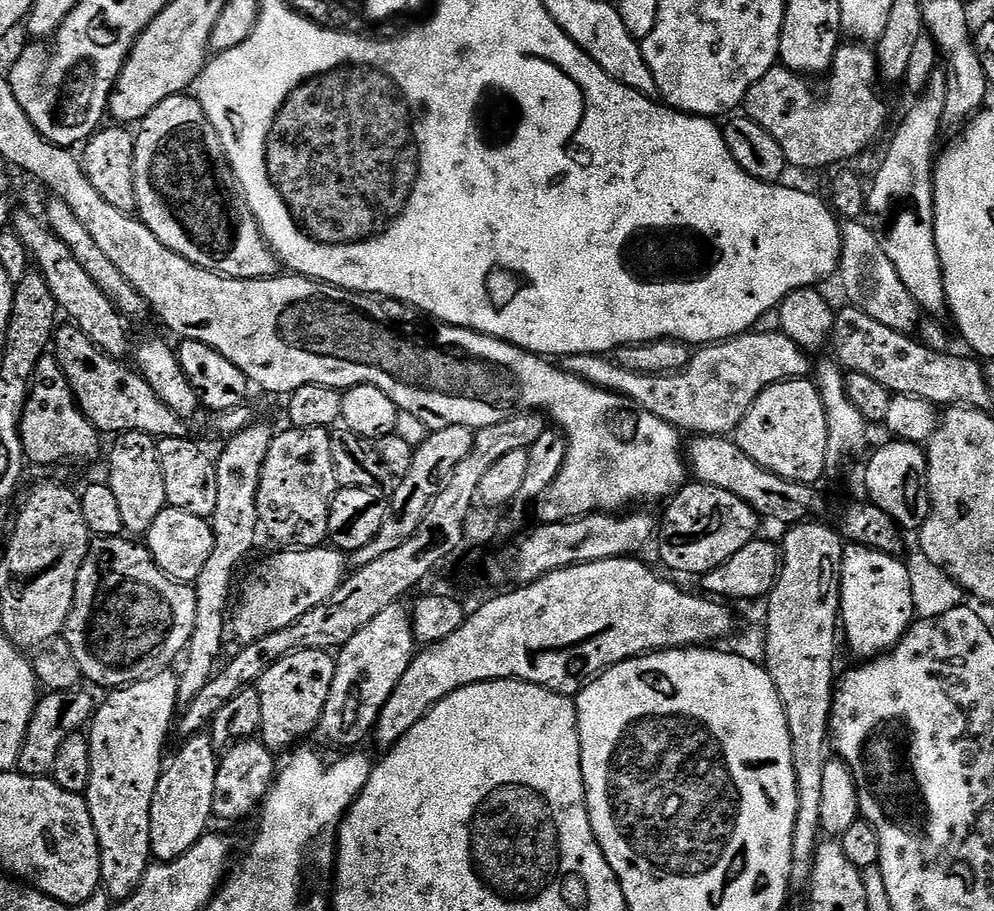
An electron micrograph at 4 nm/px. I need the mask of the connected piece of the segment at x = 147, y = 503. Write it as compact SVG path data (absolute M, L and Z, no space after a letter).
M125 432L115 437L116 445L108 456L106 482L114 490L124 532L132 538L147 537L154 518L168 507L166 482L162 482L162 462L158 458L157 441L141 432Z

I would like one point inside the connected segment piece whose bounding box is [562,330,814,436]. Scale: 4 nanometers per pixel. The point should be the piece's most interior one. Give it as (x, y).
(709, 397)

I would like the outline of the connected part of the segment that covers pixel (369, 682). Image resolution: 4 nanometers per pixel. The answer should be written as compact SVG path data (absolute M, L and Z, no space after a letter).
M400 602L386 606L386 610L367 626L362 626L336 656L334 682L330 686L330 698L326 698L318 732L343 750L355 749L367 736L369 739L373 735L386 698L394 694L394 686L402 682L402 674L406 674L418 651L416 632L412 629L413 613L409 609L407 612L404 606Z

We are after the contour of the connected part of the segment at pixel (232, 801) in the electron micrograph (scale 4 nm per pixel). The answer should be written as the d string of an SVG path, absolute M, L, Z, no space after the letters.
M259 738L240 740L231 745L219 757L217 766L216 793L213 796L212 815L216 820L244 820L255 813L268 792L276 782L278 775L277 757Z

